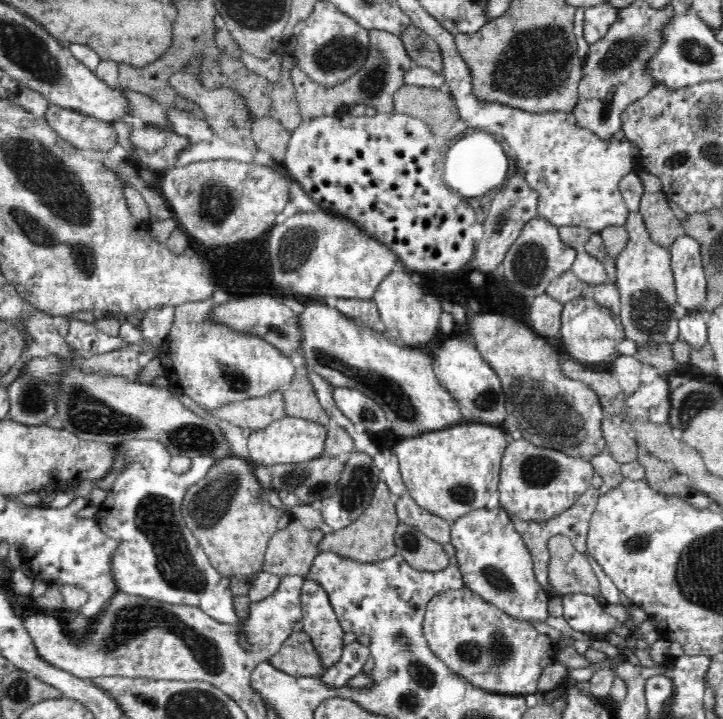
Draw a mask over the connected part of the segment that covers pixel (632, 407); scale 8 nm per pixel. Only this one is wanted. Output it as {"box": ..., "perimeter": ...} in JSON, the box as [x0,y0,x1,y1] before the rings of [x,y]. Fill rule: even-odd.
{"box":[625,377,669,423],"perimeter":[[[658,377],[654,382],[641,384],[634,394],[626,398],[625,404],[634,415],[653,423],[669,420],[669,384],[666,377]]]}

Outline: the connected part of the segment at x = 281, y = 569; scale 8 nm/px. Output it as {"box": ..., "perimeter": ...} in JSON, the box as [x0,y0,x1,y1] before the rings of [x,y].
{"box":[262,517,323,578],"perimeter":[[[291,517],[269,540],[262,571],[281,577],[298,575],[305,578],[320,552],[318,542],[323,535],[322,530],[306,529],[300,519]]]}

